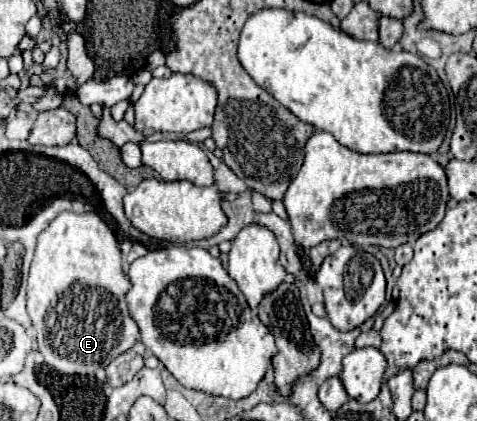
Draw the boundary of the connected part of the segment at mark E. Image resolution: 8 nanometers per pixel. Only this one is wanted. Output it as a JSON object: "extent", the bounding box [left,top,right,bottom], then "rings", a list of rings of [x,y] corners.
{"extent":[28,199,140,374],"rings":[[[81,199],[72,200],[72,210],[60,212],[60,214],[48,224],[48,228],[40,232],[40,236],[38,236],[38,246],[36,246],[36,254],[34,254],[34,260],[32,260],[32,266],[30,266],[30,276],[28,276],[28,314],[30,314],[30,320],[32,320],[32,324],[34,324],[34,328],[36,328],[38,350],[42,352],[46,364],[52,366],[54,370],[62,372],[62,374],[92,374],[92,372],[96,372],[96,368],[108,366],[116,356],[120,356],[122,352],[130,350],[130,348],[140,340],[140,330],[138,330],[136,322],[128,316],[128,308],[126,308],[126,300],[124,300],[128,288],[130,288],[130,278],[128,278],[128,276],[124,274],[124,270],[122,270],[122,252],[120,252],[120,248],[118,248],[116,236],[112,234],[112,230],[108,228],[108,224],[106,224],[94,210],[86,212]]]}

